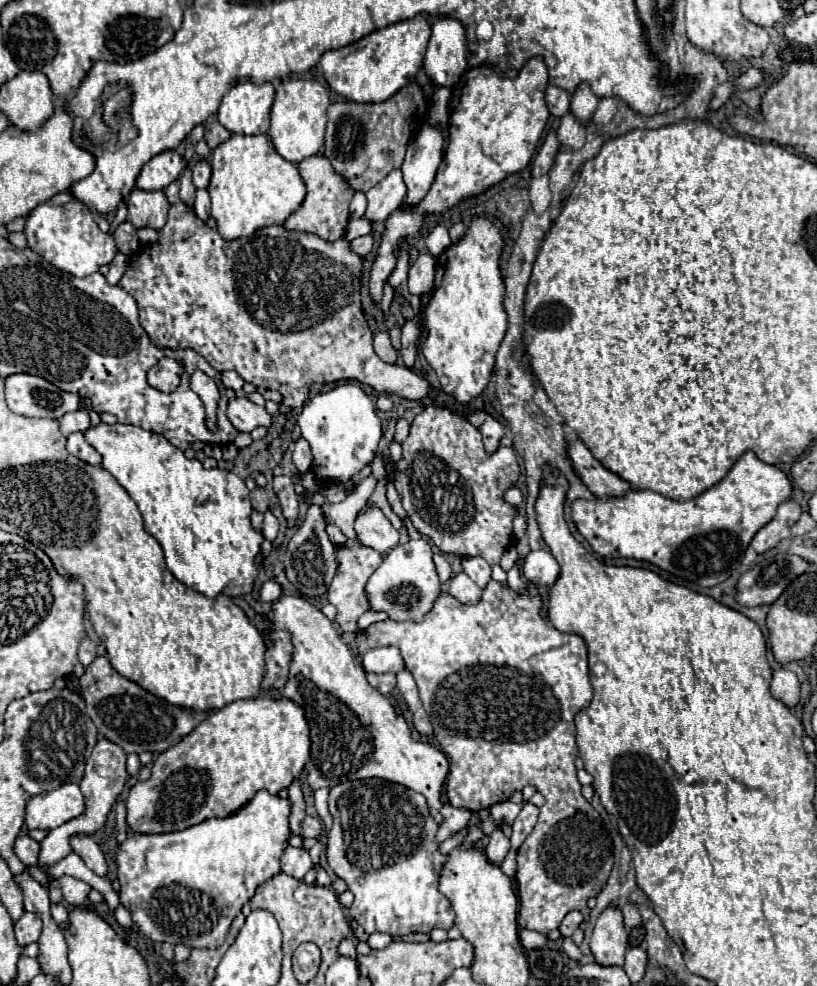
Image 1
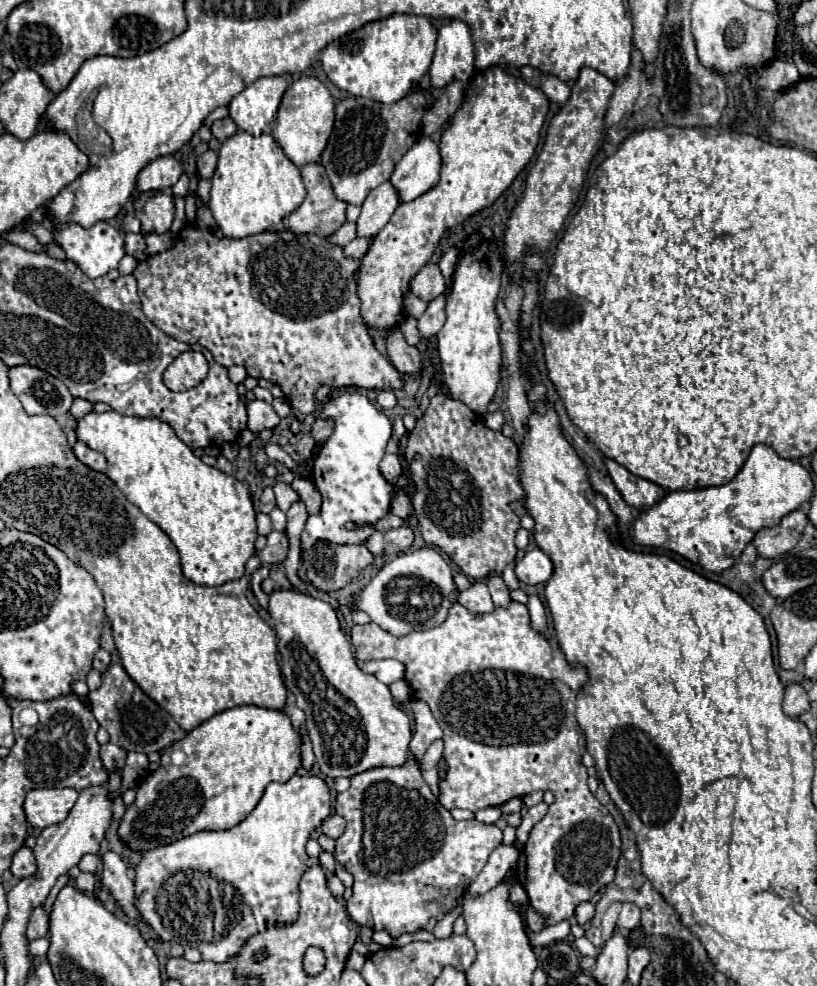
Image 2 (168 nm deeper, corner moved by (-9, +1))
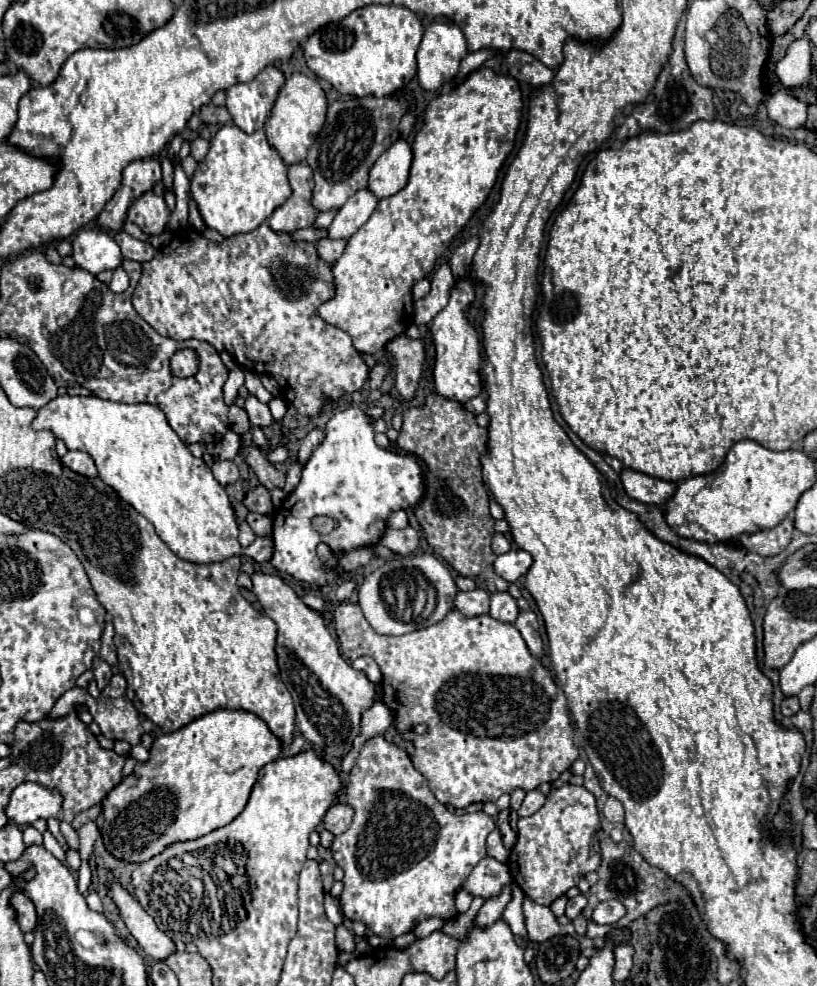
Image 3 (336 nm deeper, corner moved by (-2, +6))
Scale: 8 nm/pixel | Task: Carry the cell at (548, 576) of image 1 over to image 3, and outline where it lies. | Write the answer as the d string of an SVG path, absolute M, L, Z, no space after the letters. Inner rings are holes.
M512 548L510 552L500 554L494 560L494 572L506 582L516 582L520 576L528 572L530 564L532 564L532 556L528 556L528 552Z

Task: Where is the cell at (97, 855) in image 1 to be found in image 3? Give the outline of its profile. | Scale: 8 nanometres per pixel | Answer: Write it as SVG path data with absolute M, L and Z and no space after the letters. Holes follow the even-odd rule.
M112 880L108 884L110 898L116 904L122 920L126 922L130 934L136 938L140 948L154 960L166 960L172 954L176 954L176 944L158 930L156 922L146 914L146 910L132 898L128 890L122 888L118 880Z

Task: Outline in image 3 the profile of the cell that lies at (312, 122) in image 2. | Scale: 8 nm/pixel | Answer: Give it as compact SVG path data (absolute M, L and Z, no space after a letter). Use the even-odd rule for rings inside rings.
M294 72L286 80L284 88L280 88L280 94L276 98L270 118L266 120L264 130L266 130L268 144L280 154L284 164L290 166L306 160L308 148L314 142L320 128L324 126L324 122L326 122L326 96L322 86L318 84L318 80Z

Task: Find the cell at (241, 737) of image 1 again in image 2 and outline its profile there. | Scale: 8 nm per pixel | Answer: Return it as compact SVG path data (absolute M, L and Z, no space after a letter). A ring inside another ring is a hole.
M239 705L217 713L163 751L161 767L139 783L137 799L131 807L127 807L121 819L119 837L133 851L147 851L155 845L167 845L197 831L231 829L255 809L269 781L287 783L297 773L301 767L301 743L303 737L297 733L285 711Z

